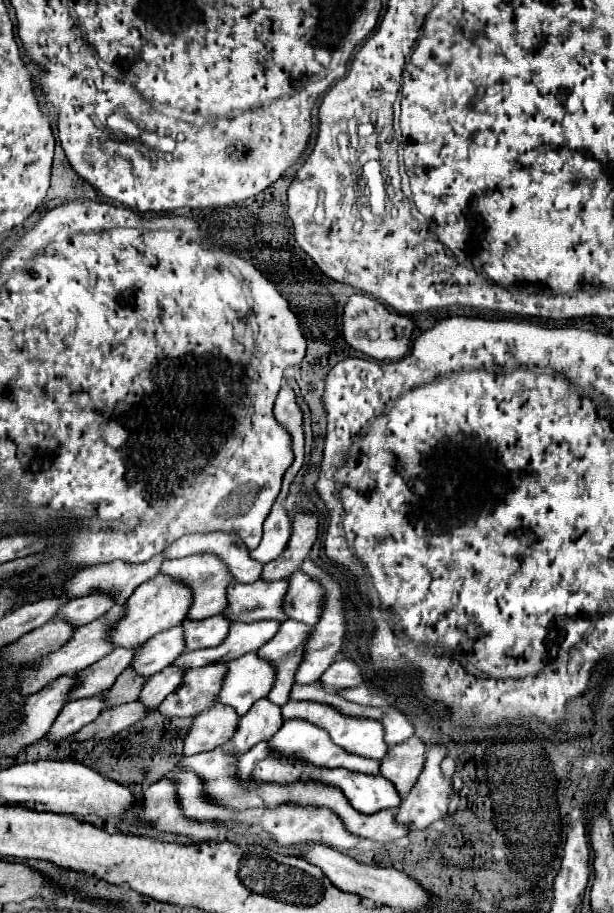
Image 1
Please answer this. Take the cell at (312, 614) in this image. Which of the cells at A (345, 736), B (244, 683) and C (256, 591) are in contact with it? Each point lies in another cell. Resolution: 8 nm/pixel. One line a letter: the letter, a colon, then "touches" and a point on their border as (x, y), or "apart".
A: apart
B: apart
C: touches (283, 599)

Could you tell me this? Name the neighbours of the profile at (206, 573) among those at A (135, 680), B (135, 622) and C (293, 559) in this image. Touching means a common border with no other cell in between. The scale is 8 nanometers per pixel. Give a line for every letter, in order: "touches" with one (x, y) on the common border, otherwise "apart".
A: apart
B: touches (185, 585)
C: apart

